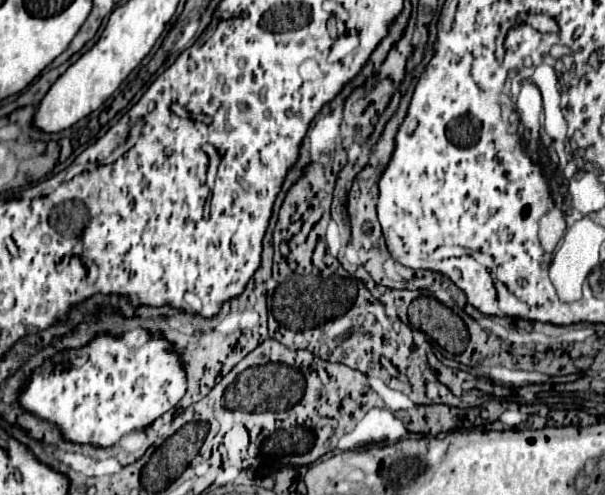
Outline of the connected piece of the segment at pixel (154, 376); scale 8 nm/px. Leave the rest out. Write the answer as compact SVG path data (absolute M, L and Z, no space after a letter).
M100 335L82 349L58 353L50 363L42 365L36 373L32 373L32 377L20 391L18 401L26 411L34 413L36 417L56 423L66 441L110 447L116 445L124 435L148 427L154 419L164 415L168 409L176 407L176 403L182 399L184 393L186 393L186 371L180 365L178 353L166 339L160 337L148 339L144 347L132 353L126 347L124 339Z

